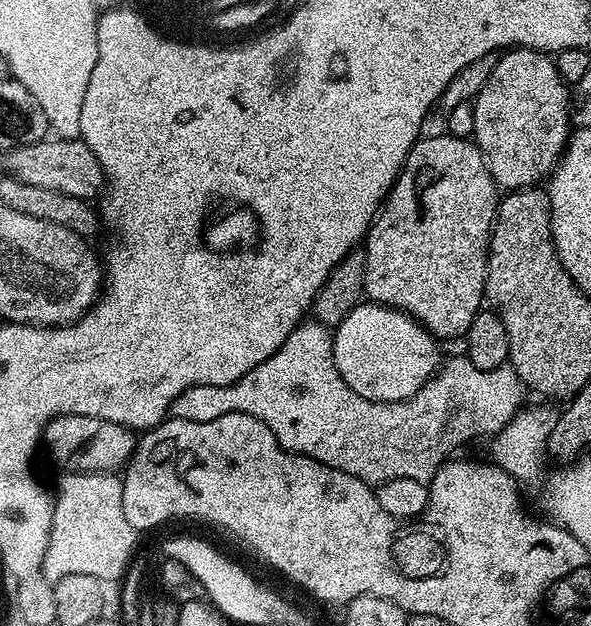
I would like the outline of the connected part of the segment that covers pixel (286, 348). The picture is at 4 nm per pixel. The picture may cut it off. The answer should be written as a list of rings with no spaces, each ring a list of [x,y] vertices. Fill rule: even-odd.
[[[303,320],[294,327],[293,332],[288,336],[288,340],[284,340],[284,344],[280,344],[278,351],[272,356],[268,356],[268,360],[264,360],[264,364],[252,368],[252,372],[248,372],[243,378],[236,380],[230,386],[200,384],[180,392],[180,396],[176,396],[176,400],[170,406],[170,414],[180,420],[207,422],[208,420],[216,420],[216,416],[224,416],[228,412],[244,412],[248,416],[256,416],[256,420],[268,424],[268,428],[272,428],[272,434],[276,436],[276,440],[285,450],[290,450],[293,454],[303,454],[309,458],[314,458],[320,464],[328,464],[328,468],[336,468],[340,472],[348,472],[348,476],[356,476],[361,482],[381,484],[388,480],[403,478],[404,480],[420,480],[430,484],[437,479],[438,470],[453,455],[451,453],[459,448],[460,444],[468,442],[476,436],[487,435],[489,437],[498,434],[505,424],[508,424],[508,420],[514,418],[514,415],[521,409],[524,393],[526,393],[526,387],[520,378],[516,376],[513,366],[507,364],[496,369],[480,369],[476,368],[464,354],[458,354],[458,356],[450,356],[447,359],[445,357],[439,363],[434,377],[428,379],[405,402],[372,402],[369,398],[360,396],[352,388],[348,388],[348,384],[340,376],[340,372],[336,368],[336,360],[334,359],[334,335],[331,327],[324,326],[317,320]]]

